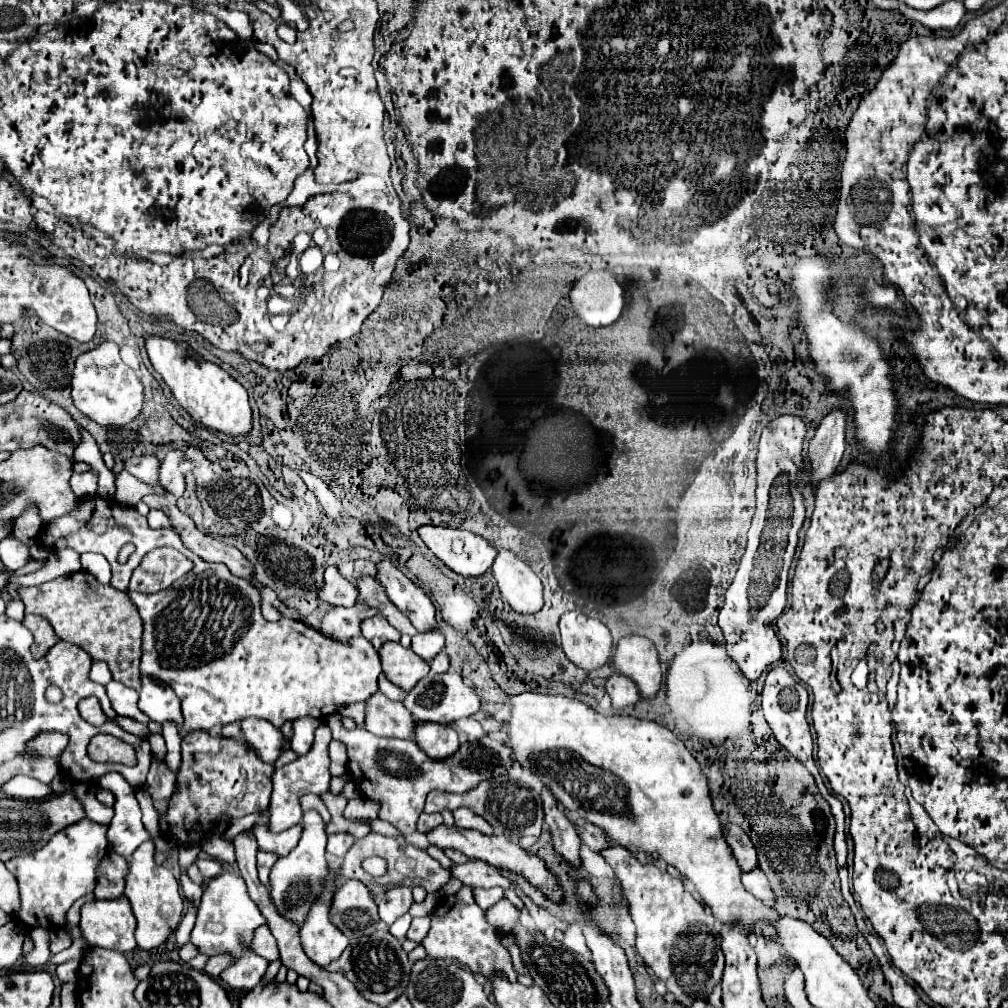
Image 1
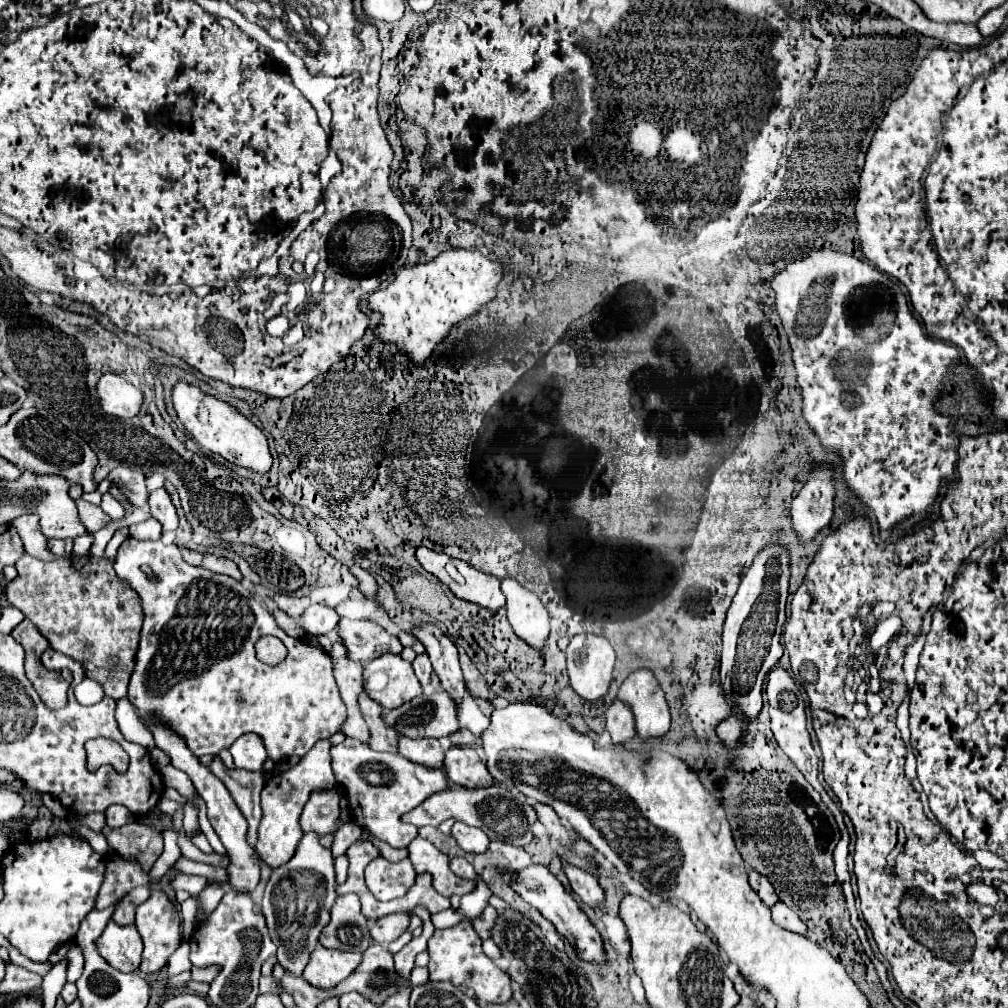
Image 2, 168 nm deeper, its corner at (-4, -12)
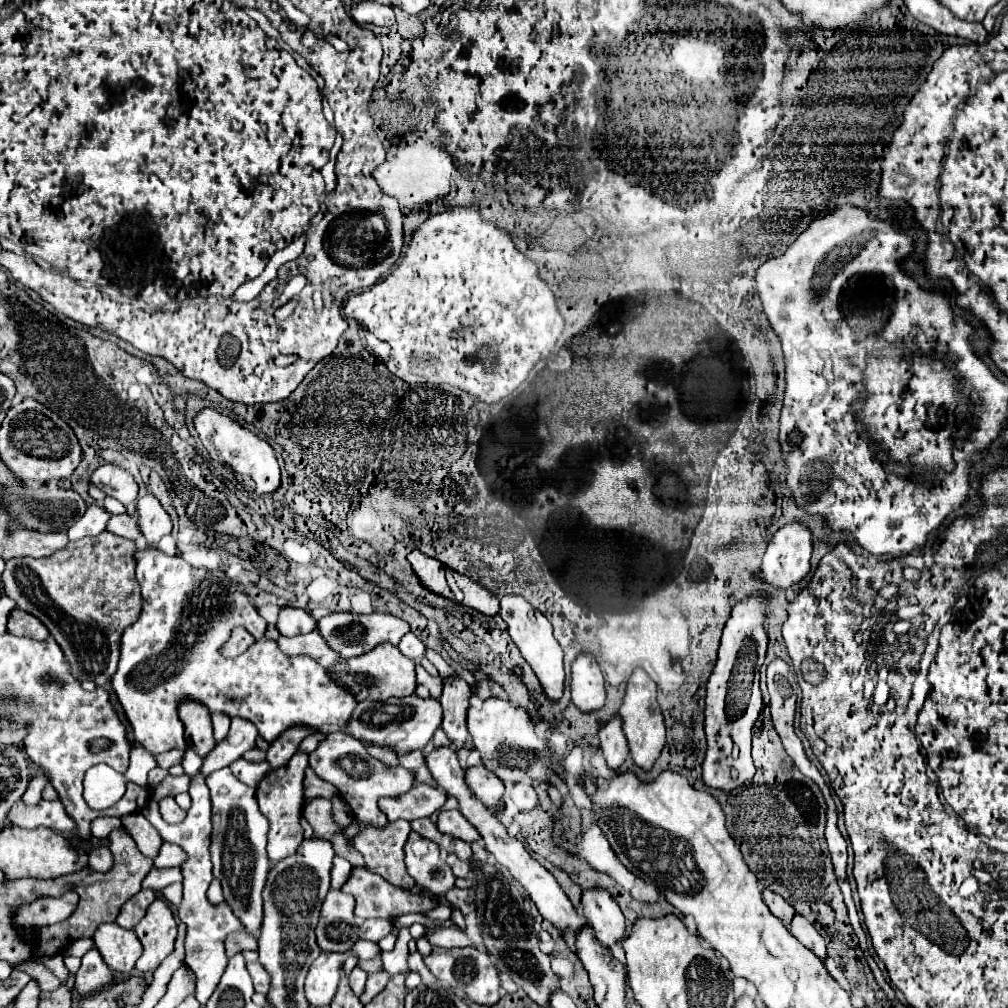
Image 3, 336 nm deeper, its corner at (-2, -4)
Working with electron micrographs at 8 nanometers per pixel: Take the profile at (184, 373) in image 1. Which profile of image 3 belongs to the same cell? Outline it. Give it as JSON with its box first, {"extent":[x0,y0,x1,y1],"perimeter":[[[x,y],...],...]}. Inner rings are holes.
{"extent":[194,408,280,496],"perimeter":[[[204,408],[196,416],[194,426],[196,426],[196,432],[198,432],[202,444],[206,446],[210,458],[218,460],[218,462],[224,462],[226,466],[230,466],[238,474],[240,484],[248,492],[264,496],[264,494],[272,494],[272,492],[276,492],[280,488],[278,460],[274,456],[272,446],[266,440],[260,440],[250,430],[244,430],[234,420],[230,420],[228,416],[222,416],[220,412],[214,412],[212,408]]]}

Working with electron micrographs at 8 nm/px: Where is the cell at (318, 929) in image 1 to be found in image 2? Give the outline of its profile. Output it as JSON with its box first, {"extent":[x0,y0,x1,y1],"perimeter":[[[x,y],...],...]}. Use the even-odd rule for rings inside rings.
{"extent":[304,946,362,988],"perimeter":[[[318,946],[316,952],[312,952],[312,960],[304,968],[304,978],[318,988],[332,988],[340,980],[344,980],[358,964],[362,956],[360,954],[348,954],[348,952],[336,952],[324,946]]]}

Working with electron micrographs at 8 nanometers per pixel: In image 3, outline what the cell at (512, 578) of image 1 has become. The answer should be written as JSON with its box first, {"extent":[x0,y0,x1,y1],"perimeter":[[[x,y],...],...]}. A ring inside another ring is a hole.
{"extent":[498,596,564,702],"perimeter":[[[522,596],[500,598],[500,612],[498,614],[506,622],[508,634],[514,640],[514,644],[518,646],[522,658],[530,664],[530,668],[538,676],[546,698],[550,702],[558,702],[564,694],[564,664],[562,664],[562,648],[552,634],[552,624],[548,622],[548,618],[540,610],[532,608],[532,604],[526,602]]]}

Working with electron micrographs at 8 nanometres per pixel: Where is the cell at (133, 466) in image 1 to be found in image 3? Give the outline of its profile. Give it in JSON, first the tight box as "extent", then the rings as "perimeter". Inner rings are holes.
{"extent":[90,464,138,506],"perimeter":[[[106,464],[94,470],[94,474],[90,476],[90,482],[102,492],[106,492],[108,496],[120,500],[124,506],[134,502],[138,494],[138,484],[134,482],[132,474],[112,464]]]}

